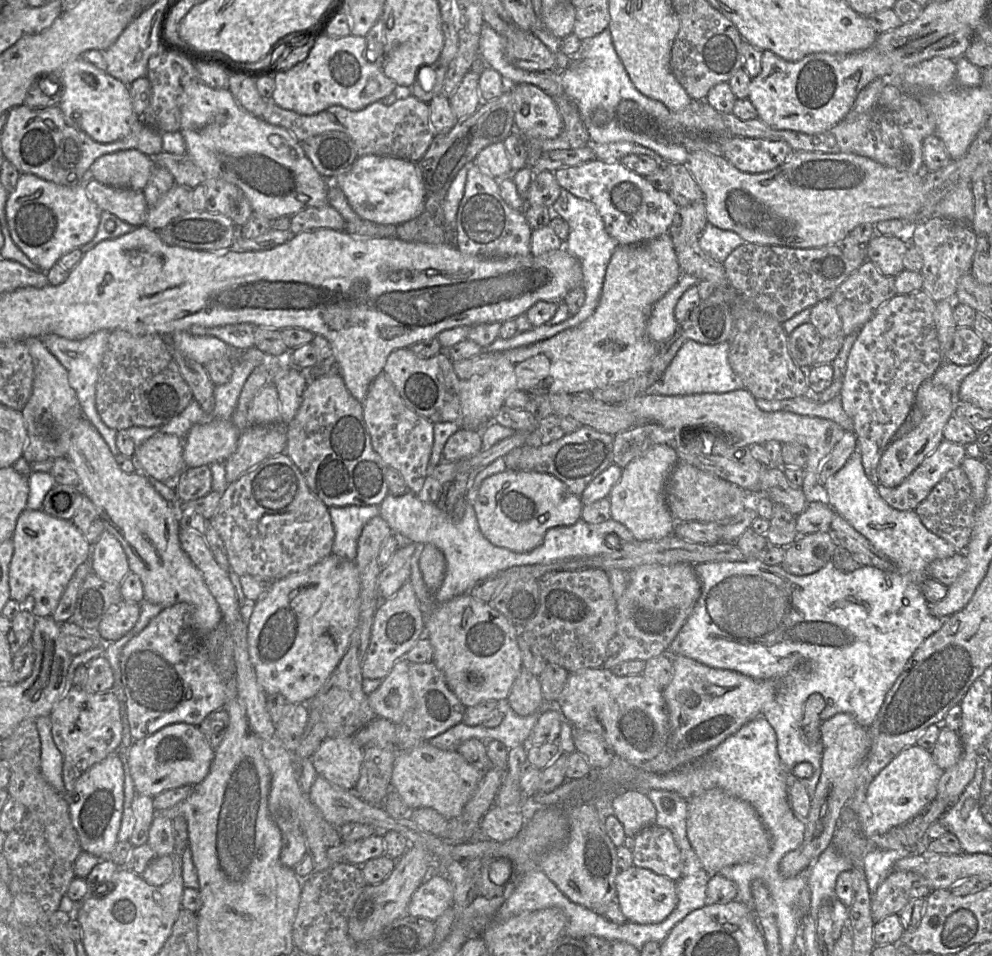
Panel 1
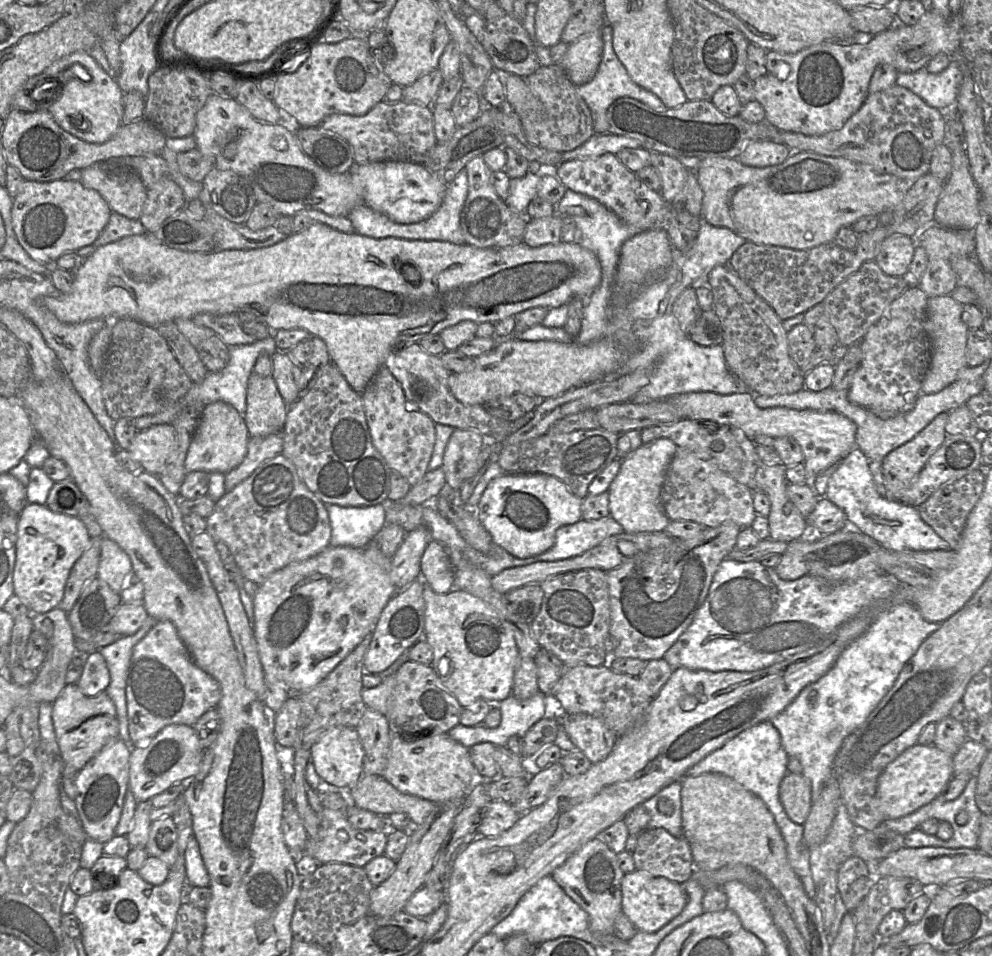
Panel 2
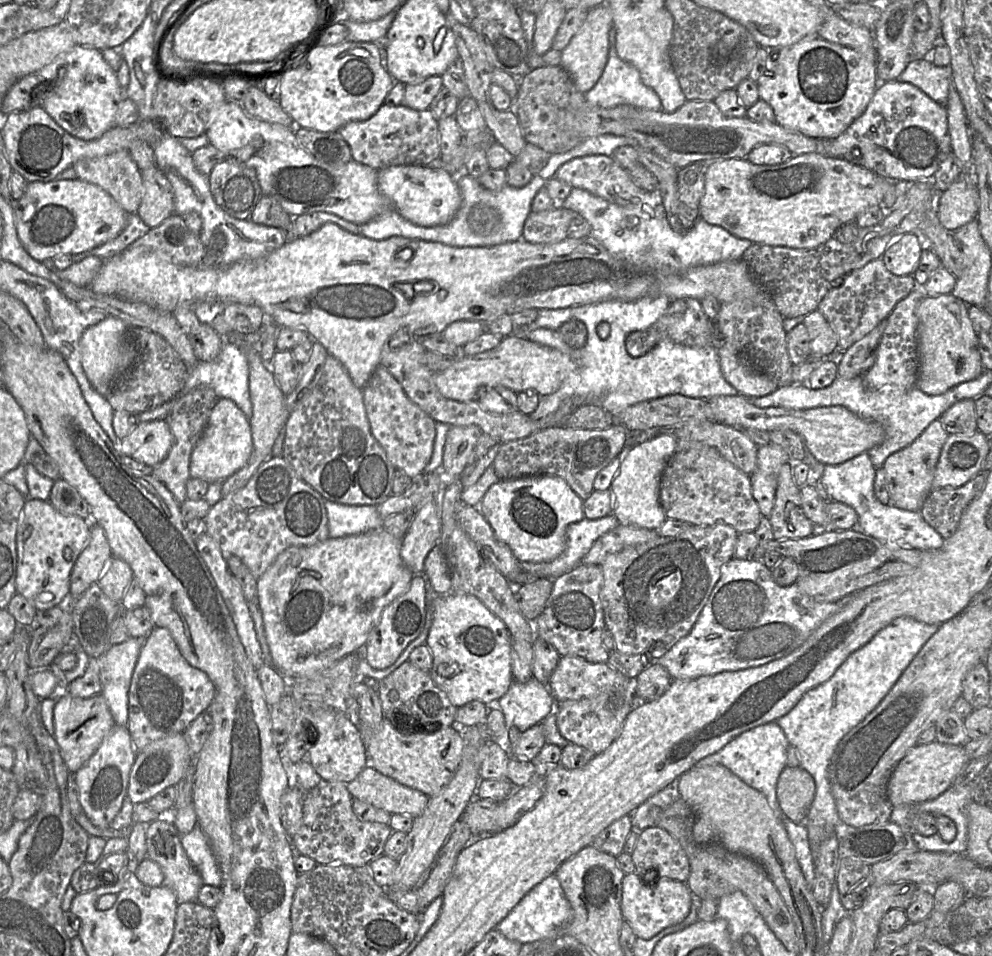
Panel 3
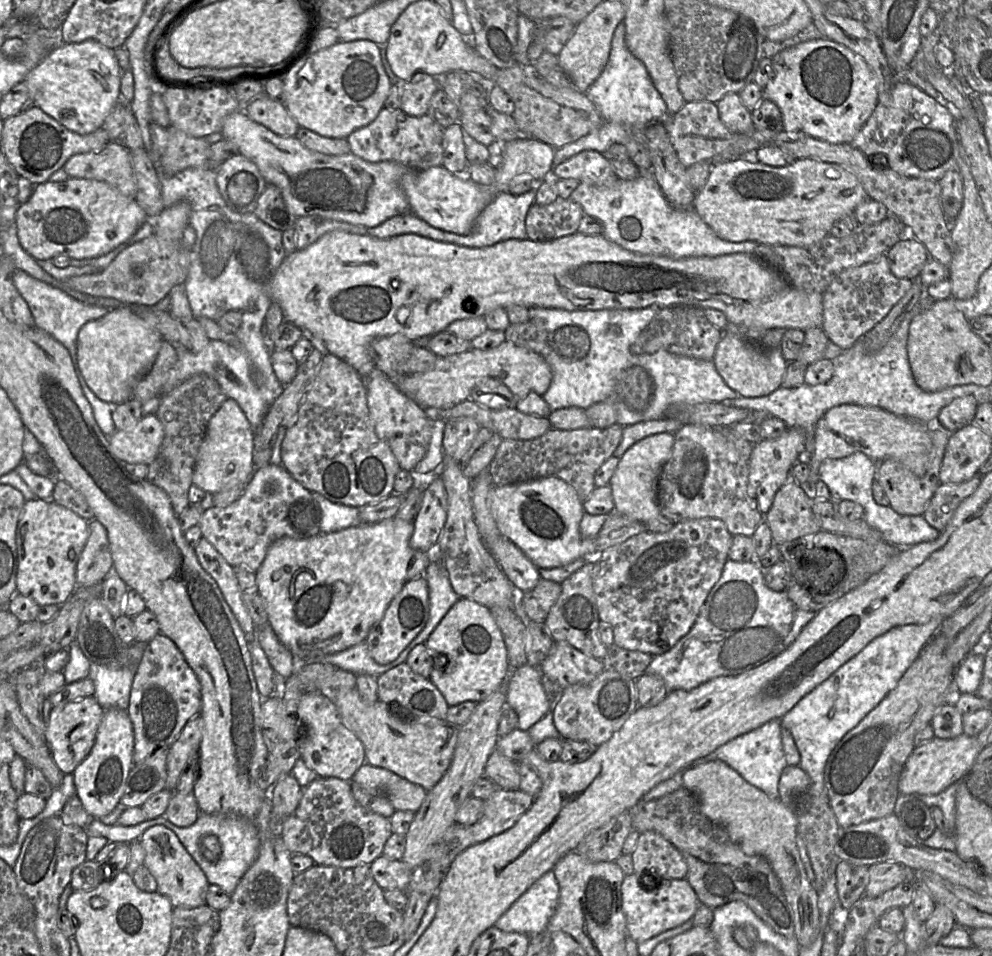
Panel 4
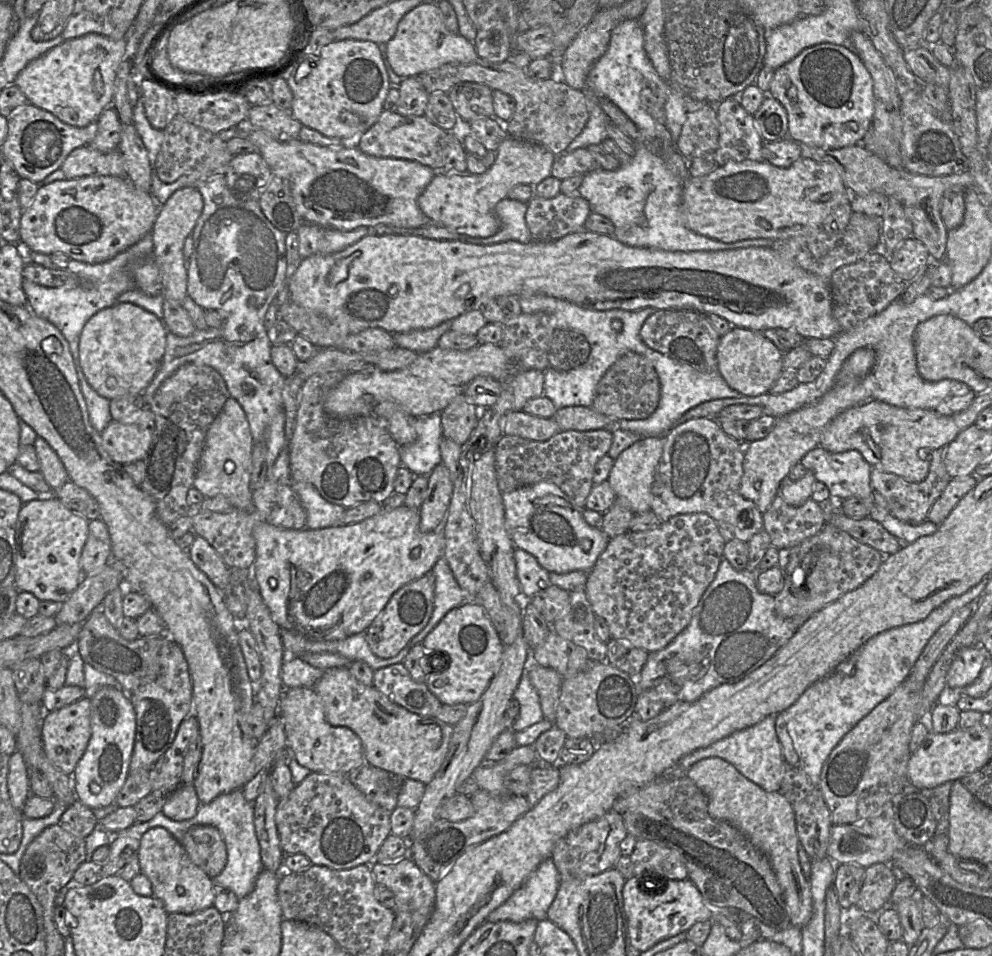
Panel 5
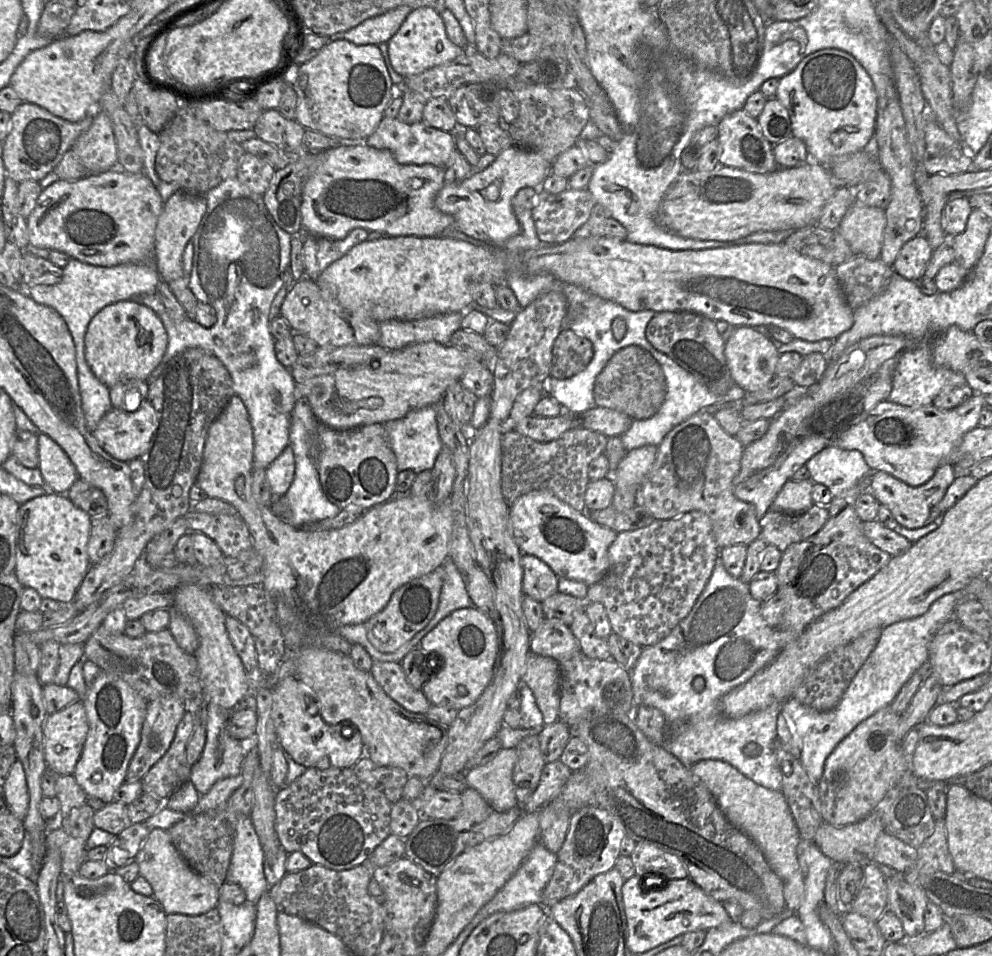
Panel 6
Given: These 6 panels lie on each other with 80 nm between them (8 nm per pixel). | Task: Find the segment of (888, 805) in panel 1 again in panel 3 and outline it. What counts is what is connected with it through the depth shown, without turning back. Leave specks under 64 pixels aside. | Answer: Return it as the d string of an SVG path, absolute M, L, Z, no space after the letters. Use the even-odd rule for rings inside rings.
M933 741L915 745L899 762L888 784L887 796L893 807L911 805L934 799L945 792L969 762L963 745Z

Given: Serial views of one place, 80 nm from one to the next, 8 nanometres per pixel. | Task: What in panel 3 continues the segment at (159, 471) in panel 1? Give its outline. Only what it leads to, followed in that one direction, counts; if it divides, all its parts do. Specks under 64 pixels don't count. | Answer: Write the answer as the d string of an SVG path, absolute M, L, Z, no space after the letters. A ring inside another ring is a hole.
M165 420L140 422L138 427L115 443L115 450L151 468L160 464L172 445L172 434Z

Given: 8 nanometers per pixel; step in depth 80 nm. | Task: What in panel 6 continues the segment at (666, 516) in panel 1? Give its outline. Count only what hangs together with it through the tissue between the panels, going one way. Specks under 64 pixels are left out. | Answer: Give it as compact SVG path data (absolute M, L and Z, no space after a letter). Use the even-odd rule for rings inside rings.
M646 445L626 452L613 473L615 487L640 487L653 465L658 446Z

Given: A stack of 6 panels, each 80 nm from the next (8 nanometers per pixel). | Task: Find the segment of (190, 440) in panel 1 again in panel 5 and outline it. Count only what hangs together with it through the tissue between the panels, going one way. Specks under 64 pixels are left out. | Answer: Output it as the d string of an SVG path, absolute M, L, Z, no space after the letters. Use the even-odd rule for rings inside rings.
M229 397L207 430L193 487L205 498L226 497L234 509L253 511L251 472L254 441L246 414L239 402Z

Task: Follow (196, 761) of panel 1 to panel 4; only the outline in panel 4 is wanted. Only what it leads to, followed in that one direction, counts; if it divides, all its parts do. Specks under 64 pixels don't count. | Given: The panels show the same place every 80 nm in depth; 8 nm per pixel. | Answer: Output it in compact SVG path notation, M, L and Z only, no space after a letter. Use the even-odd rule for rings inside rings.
M160 748L142 763L133 765L120 802L126 807L141 807L152 795L165 789L168 748Z

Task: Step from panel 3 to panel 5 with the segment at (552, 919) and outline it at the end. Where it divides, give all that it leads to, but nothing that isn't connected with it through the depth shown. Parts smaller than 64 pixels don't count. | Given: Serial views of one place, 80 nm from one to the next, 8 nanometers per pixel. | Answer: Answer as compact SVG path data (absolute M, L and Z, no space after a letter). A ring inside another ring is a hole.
M552 858L543 860L526 881L484 922L510 921L520 923L529 919L544 920L559 887L559 873Z

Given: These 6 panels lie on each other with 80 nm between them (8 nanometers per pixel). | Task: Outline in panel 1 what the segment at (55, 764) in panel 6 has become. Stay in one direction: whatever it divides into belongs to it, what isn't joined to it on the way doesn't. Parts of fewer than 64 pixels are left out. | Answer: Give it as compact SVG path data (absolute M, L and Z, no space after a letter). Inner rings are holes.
M70 685L50 714L54 742L64 759L70 760L84 772L121 748L123 733L121 716L122 703L112 690L102 693L90 693L81 687Z

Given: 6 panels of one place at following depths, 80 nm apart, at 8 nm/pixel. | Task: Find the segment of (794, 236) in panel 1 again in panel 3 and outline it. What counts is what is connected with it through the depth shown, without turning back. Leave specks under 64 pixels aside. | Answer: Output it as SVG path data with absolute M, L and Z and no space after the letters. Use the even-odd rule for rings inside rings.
M805 153L793 155L786 162L777 165L757 165L749 162L746 158L730 158L724 160L704 160L709 161L705 169L704 194L699 202L700 217L707 223L718 225L737 238L748 239L752 243L765 244L770 246L783 246L795 249L812 249L829 239L835 231L843 224L855 221L857 216L872 206L880 205L876 192L877 175L873 171L862 165L853 164L843 158L827 156L819 153Z

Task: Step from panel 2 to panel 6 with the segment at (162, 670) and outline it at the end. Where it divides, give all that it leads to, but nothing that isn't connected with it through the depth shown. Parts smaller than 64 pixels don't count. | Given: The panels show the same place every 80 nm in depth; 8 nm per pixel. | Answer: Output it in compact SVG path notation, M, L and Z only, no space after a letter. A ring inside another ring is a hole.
M178 697L148 702L140 743L131 758L125 782L141 781L169 749L186 710Z

